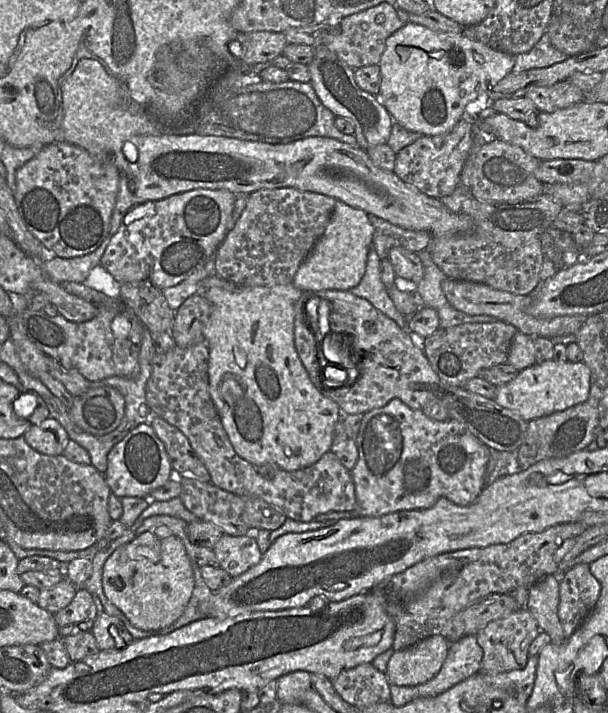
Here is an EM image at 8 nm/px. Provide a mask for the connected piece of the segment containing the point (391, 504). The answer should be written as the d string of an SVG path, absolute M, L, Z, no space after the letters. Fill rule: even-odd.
M398 398L364 413L354 440L359 457L351 470L356 497L353 512L359 517L380 517L405 510L424 510L432 507L440 498L459 506L467 506L476 500L486 485L489 449L484 444L456 420L433 420L422 410L413 409Z

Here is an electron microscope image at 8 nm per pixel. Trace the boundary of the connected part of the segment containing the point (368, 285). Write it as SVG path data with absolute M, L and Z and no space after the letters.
M371 243L363 278L357 286L348 291L364 298L401 328L407 329L407 318L397 311L381 280L380 265L381 259L377 255L375 246Z

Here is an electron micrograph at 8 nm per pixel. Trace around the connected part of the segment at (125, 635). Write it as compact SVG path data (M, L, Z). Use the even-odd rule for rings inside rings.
M104 612L98 614L91 632L100 651L122 649L134 641L119 618Z

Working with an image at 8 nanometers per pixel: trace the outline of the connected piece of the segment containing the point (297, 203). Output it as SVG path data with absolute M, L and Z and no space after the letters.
M294 187L264 188L248 194L245 208L215 257L216 273L238 286L292 283L300 265L325 232L336 199Z

